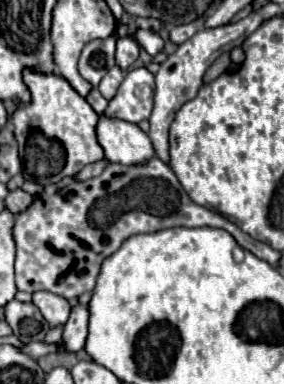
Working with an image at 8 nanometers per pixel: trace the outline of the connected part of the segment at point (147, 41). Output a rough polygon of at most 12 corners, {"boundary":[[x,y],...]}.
{"boundary":[[150,29],[136,33],[150,57],[164,49],[162,37]]}

